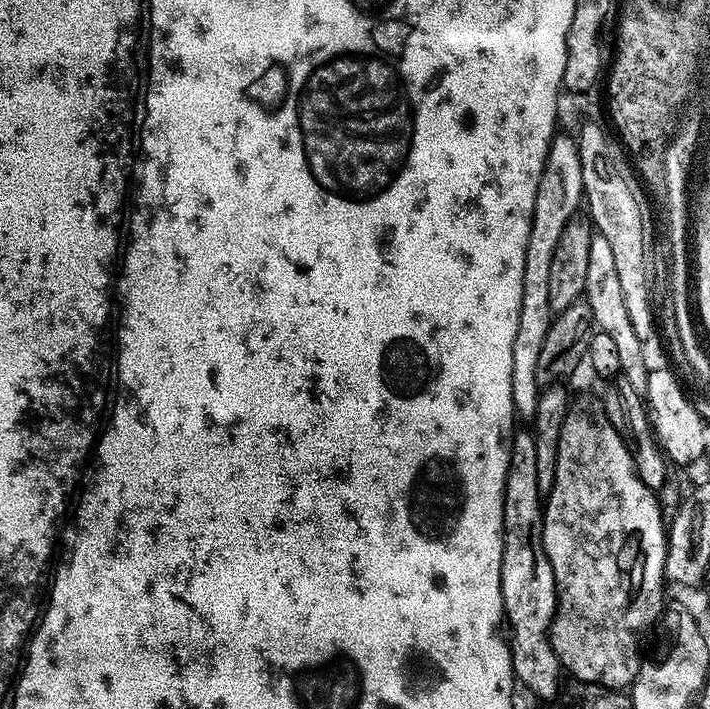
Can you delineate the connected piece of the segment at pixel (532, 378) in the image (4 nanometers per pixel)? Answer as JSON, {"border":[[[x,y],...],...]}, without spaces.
{"border":[[[563,134],[557,135],[550,147],[548,157],[542,170],[542,178],[536,195],[536,205],[532,215],[532,229],[526,246],[526,266],[522,282],[522,314],[518,314],[518,334],[514,334],[514,362],[510,374],[512,397],[516,415],[521,421],[531,421],[536,414],[540,401],[542,385],[538,378],[538,354],[542,354],[542,342],[550,330],[554,313],[550,306],[550,264],[554,262],[558,240],[562,230],[581,211],[584,200],[584,183],[582,182],[582,162],[580,146]]]}

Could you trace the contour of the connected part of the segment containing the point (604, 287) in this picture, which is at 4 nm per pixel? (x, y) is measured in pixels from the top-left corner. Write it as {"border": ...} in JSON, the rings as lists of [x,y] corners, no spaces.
{"border":[[[599,234],[593,235],[590,242],[590,267],[586,269],[584,296],[592,311],[595,327],[599,331],[610,334],[610,338],[614,338],[623,379],[628,380],[636,392],[644,394],[650,371],[650,364],[644,361],[646,348],[641,344],[638,334],[634,334],[634,326],[626,315],[626,301],[622,299],[622,285],[618,282],[618,269],[614,266],[614,253],[610,242]]]}

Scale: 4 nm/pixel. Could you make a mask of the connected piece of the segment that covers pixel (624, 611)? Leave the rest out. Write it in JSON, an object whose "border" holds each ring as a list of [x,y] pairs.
{"border":[[[584,396],[581,400],[571,401],[566,422],[562,422],[562,434],[558,438],[558,466],[554,474],[554,486],[551,492],[547,493],[544,504],[544,552],[548,555],[550,566],[554,570],[556,579],[556,617],[552,620],[552,630],[550,639],[552,649],[556,651],[556,656],[560,659],[561,669],[568,672],[577,681],[586,684],[601,684],[607,688],[617,690],[627,689],[634,681],[640,669],[642,653],[640,653],[640,639],[644,636],[644,631],[652,623],[661,619],[666,607],[664,601],[664,563],[668,557],[668,532],[666,531],[666,516],[662,511],[661,501],[657,493],[651,488],[647,488],[638,478],[636,467],[632,461],[632,449],[629,441],[614,427],[608,415],[604,413],[604,401],[592,396]]]}

